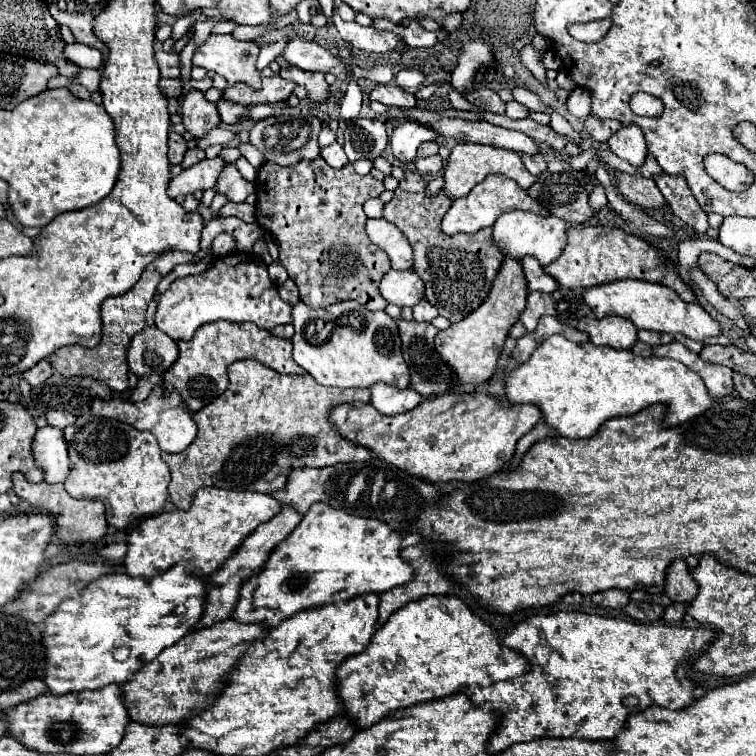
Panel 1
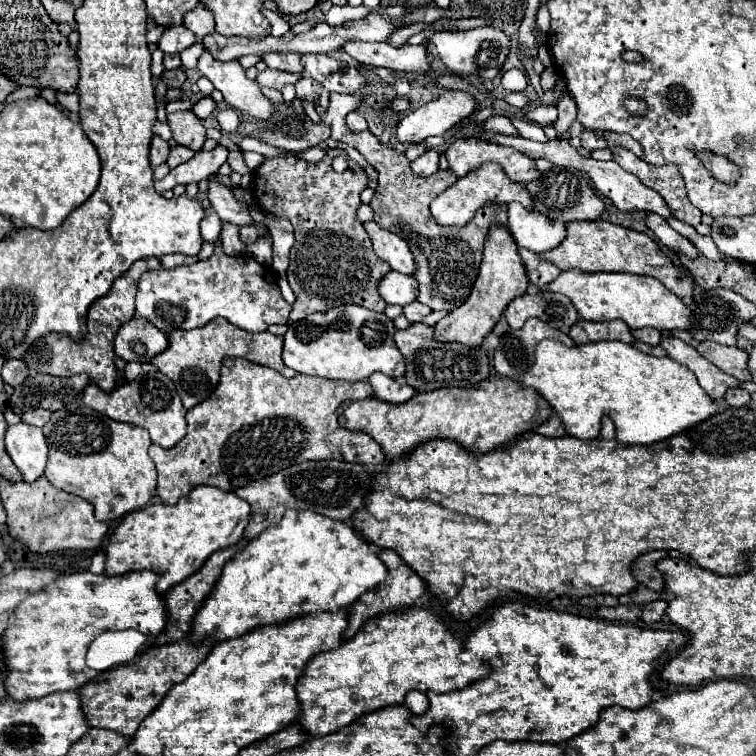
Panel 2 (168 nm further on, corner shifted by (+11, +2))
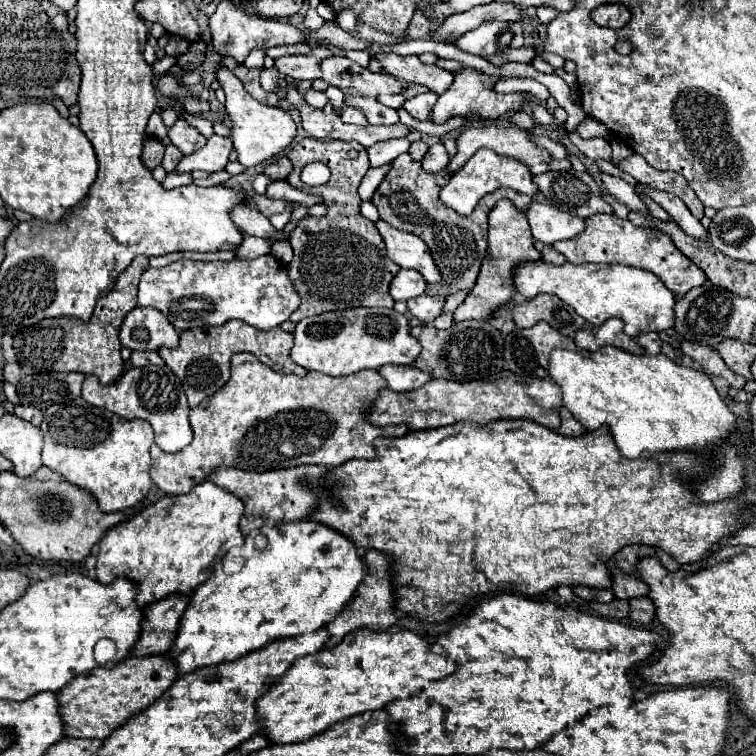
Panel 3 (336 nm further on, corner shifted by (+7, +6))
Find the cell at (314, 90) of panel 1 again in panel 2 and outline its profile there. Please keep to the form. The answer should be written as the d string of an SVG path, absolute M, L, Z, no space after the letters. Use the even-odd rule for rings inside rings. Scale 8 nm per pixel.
M266 54L262 60L266 62L268 68L304 74L304 68L300 66L300 56L298 54Z

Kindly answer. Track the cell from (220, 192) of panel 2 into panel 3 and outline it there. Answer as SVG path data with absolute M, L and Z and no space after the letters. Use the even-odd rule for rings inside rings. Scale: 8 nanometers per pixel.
M240 204L236 212L232 212L232 220L236 222L236 226L240 226L240 230L248 236L258 236L270 242L278 242L278 240L288 240L288 232L284 230L276 230L270 220L258 212L256 206L252 204Z

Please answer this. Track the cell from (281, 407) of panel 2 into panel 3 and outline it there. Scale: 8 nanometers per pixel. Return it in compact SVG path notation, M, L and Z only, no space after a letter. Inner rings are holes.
M242 352L232 356L232 376L216 394L200 402L200 406L190 410L190 424L194 426L194 442L176 454L166 454L158 446L152 446L152 482L166 494L178 496L188 494L196 484L200 484L212 470L226 464L232 468L266 472L276 468L294 468L302 464L322 464L340 466L352 458L374 458L372 442L376 438L398 438L410 428L406 424L398 426L374 426L366 420L366 412L378 398L378 392L386 388L384 378L376 370L360 370L350 376L328 376L322 372L308 372L304 378L278 374L256 356Z

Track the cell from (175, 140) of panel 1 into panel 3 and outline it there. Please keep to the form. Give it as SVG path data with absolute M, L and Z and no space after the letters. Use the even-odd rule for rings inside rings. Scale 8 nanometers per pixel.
M144 138L144 148L142 148L142 162L148 170L154 170L156 166L160 166L164 156L164 146L160 144L160 140L156 138Z

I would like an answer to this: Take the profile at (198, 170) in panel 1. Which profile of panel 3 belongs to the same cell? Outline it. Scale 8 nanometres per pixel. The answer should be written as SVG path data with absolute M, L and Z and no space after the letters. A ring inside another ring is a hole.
M222 136L208 138L206 145L198 154L184 156L176 168L176 172L192 172L192 170L204 170L204 172L218 172L224 170L228 164L228 156L232 152L232 140Z

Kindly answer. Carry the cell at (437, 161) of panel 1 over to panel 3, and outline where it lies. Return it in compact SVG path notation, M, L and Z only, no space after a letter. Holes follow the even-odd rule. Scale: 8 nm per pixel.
M438 142L438 144L428 148L426 156L422 158L422 168L426 172L440 172L440 170L444 170L448 166L448 160L450 160L450 156L448 156L444 144Z

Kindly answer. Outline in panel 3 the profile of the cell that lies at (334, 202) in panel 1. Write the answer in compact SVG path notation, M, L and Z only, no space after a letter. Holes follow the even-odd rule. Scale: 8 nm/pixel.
M302 138L288 152L288 160L294 164L292 174L286 182L308 194L324 198L328 214L322 218L302 218L298 228L290 234L290 244L294 248L294 258L288 264L288 276L296 292L302 298L300 308L290 316L296 324L306 316L324 314L330 310L348 310L358 306L384 306L392 308L394 300L388 294L388 286L398 272L398 266L386 256L384 240L368 218L360 214L358 184L370 168L368 152L358 142L344 140L314 140ZM356 150L358 156L350 158L348 152ZM310 162L324 162L330 166L330 180L322 186L306 186L300 180L300 172Z

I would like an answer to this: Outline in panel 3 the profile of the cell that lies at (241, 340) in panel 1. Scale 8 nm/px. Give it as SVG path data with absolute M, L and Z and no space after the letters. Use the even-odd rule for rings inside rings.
M230 320L224 326L204 326L204 328L192 328L182 332L180 346L178 348L160 348L158 354L162 360L172 368L172 372L180 378L184 392L188 396L190 408L198 406L204 398L212 396L216 390L220 390L228 378L230 378L230 358L236 352L250 352L260 362L270 366L272 370L280 374L296 374L306 376L308 370L294 364L290 358L290 350L294 344L294 336L290 332L284 332L280 328L260 332L258 328L244 324L242 320Z

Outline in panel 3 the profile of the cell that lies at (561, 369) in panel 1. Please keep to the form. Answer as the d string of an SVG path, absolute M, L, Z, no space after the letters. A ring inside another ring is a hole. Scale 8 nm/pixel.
M604 346L604 350L592 352L588 358L578 352L568 352L556 348L550 356L550 378L562 388L564 406L572 412L572 416L586 428L598 430L600 426L608 426L618 450L624 458L640 458L644 454L656 452L694 452L694 454L712 454L718 458L718 468L710 470L708 476L692 482L692 490L702 502L718 502L726 498L734 498L746 488L744 480L744 462L738 458L738 450L728 444L728 436L736 430L736 416L730 412L726 402L718 396L712 380L704 372L696 372L692 368L682 368L674 364L668 356L634 356L624 350L616 350L614 346Z

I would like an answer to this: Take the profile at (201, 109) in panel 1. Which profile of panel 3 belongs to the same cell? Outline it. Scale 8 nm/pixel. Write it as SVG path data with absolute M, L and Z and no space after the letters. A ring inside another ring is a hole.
M178 118L176 124L168 130L168 138L170 142L184 154L194 154L196 150L200 150L206 144L206 138L194 128L190 126L184 118Z

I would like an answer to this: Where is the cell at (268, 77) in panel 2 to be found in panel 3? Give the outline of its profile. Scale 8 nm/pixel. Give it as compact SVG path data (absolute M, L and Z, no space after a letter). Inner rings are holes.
M314 44L308 54L294 54L282 56L274 62L282 76L290 76L294 80L316 80L322 78L320 64L322 60L334 56L334 52L324 44Z

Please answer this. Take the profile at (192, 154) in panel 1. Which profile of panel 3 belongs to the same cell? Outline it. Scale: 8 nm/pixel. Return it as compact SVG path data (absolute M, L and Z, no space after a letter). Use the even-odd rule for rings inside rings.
M168 144L166 146L166 152L164 152L164 160L162 160L162 168L166 170L166 172L172 172L176 166L178 166L178 162L182 160L182 154L172 146L172 144Z

